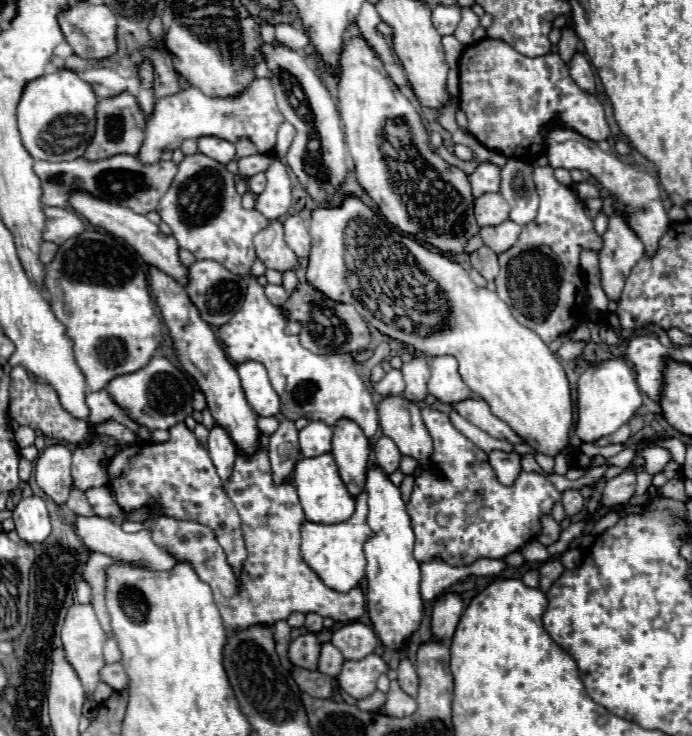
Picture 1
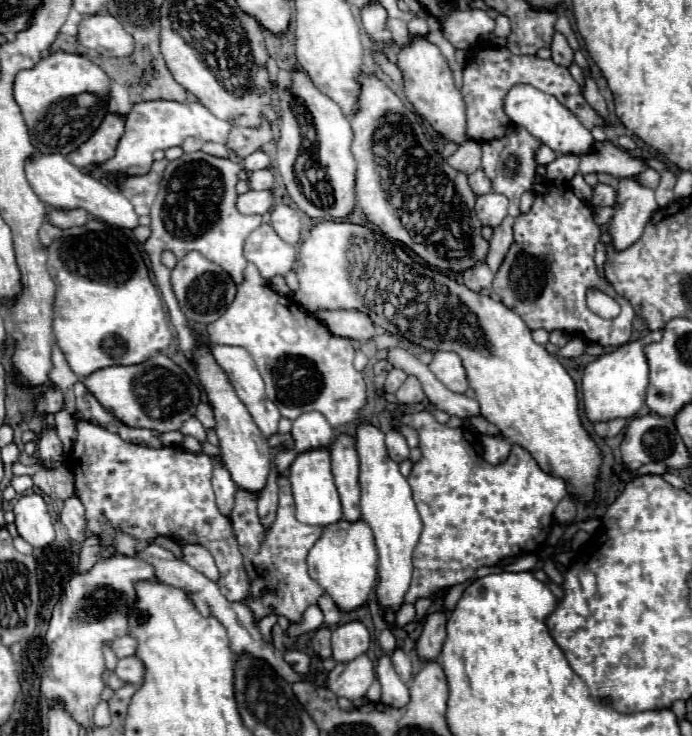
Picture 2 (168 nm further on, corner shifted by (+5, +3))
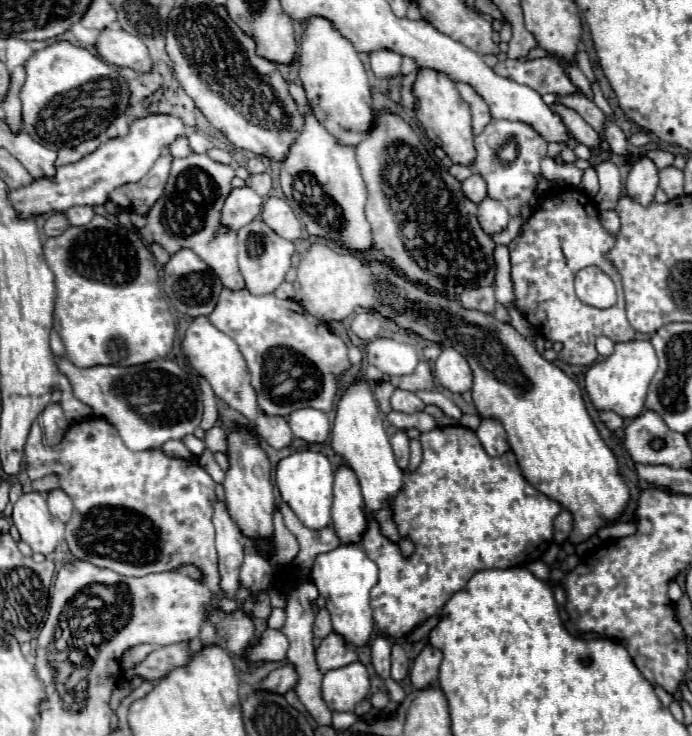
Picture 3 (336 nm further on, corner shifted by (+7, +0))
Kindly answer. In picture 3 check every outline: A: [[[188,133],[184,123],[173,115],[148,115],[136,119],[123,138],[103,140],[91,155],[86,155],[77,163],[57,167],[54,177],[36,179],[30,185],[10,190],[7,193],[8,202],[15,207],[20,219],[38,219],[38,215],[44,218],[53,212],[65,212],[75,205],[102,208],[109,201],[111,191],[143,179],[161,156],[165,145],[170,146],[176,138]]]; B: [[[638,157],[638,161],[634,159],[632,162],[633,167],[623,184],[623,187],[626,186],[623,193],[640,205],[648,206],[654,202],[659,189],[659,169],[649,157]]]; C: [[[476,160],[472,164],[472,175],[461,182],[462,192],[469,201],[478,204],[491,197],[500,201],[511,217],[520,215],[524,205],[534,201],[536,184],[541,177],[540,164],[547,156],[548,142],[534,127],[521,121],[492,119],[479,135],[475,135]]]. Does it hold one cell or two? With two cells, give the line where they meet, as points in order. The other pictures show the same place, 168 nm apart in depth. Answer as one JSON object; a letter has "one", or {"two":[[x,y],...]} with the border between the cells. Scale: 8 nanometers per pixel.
{"A":"one","B":"one","C":{"two":[[473,173],[478,173],[485,183],[487,196]]}}

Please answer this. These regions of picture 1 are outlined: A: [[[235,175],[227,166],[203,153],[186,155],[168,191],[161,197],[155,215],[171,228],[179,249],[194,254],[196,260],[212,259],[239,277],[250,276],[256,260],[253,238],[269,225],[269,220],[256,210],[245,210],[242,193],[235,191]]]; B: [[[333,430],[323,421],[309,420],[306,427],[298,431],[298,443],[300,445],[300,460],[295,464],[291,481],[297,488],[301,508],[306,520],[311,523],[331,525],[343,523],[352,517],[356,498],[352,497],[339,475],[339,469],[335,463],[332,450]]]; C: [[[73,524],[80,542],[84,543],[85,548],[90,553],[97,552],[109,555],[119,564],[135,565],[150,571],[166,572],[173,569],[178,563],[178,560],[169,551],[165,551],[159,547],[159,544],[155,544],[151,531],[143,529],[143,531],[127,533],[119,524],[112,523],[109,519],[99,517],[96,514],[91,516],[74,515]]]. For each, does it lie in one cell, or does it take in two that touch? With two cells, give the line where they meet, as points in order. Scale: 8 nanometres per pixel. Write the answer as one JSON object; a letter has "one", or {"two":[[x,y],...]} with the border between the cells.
{"A":"one","B":{"two":[[329,453],[315,456],[301,457]]},"C":"one"}

